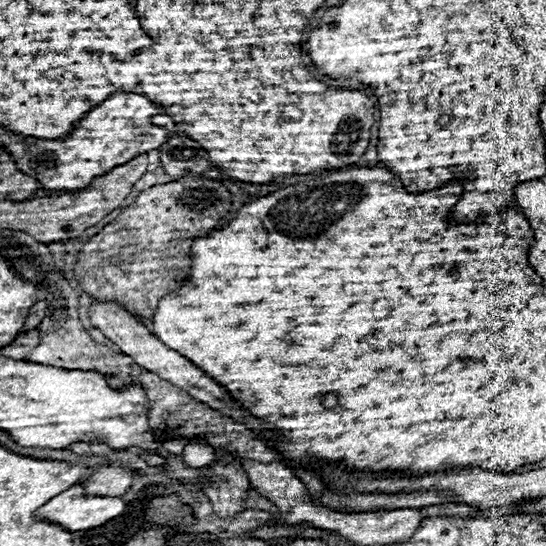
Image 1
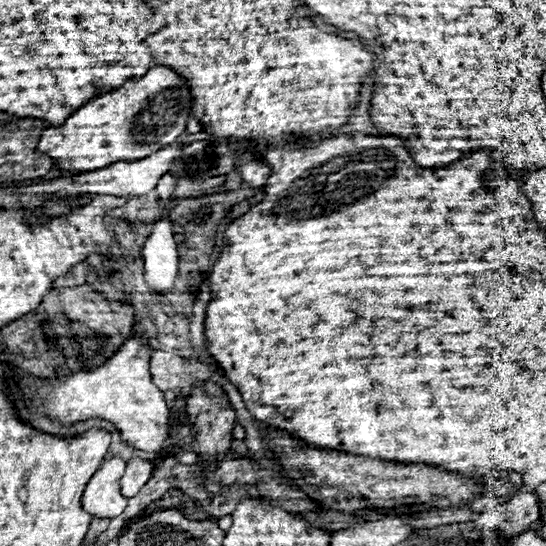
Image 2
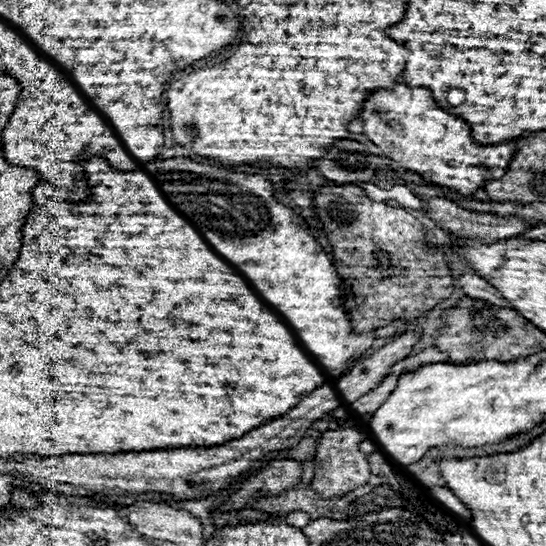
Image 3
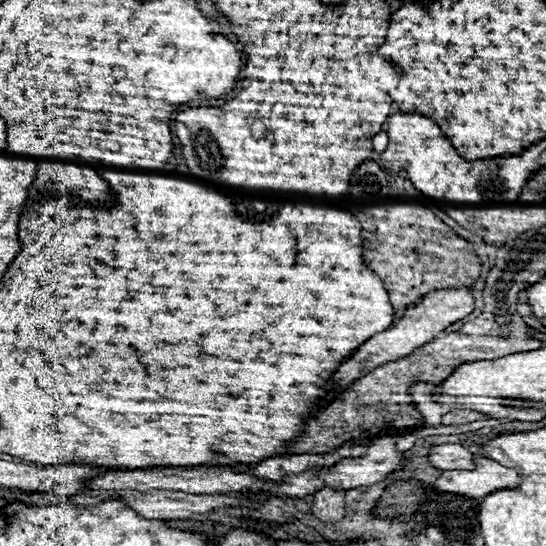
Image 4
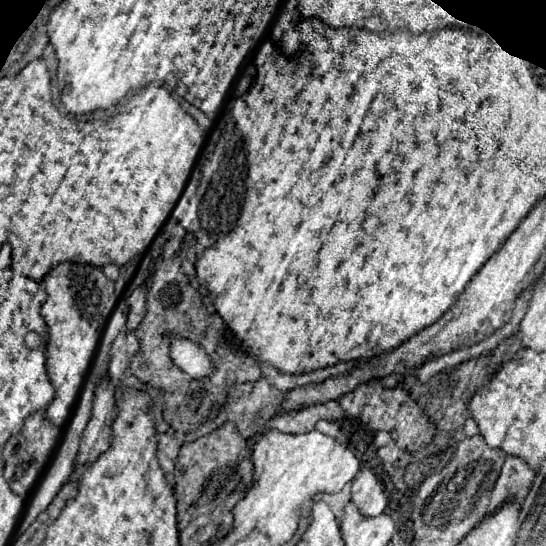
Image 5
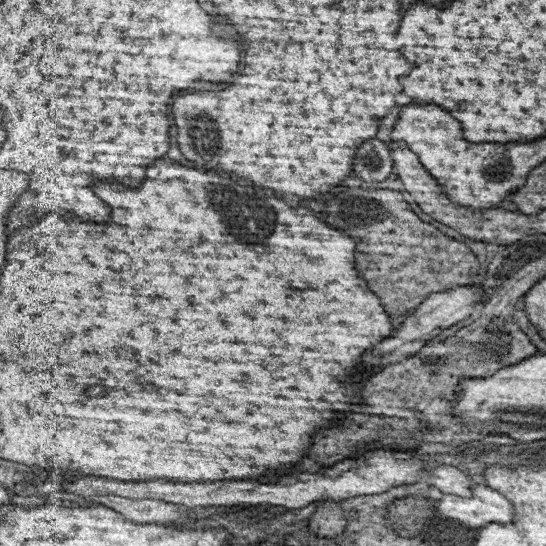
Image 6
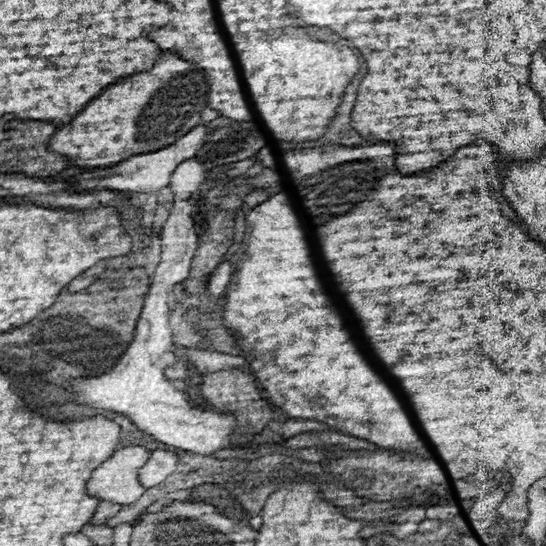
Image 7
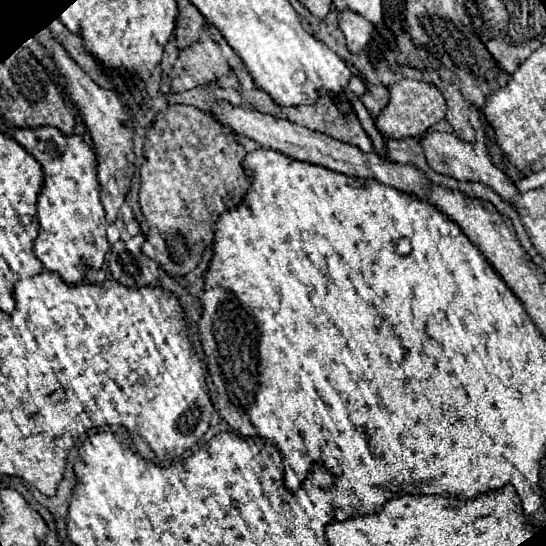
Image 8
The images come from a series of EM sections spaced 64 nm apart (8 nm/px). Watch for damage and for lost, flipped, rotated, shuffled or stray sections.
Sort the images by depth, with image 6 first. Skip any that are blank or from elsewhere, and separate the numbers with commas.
6, 4, 1, 8, 3, 5, 2, 7

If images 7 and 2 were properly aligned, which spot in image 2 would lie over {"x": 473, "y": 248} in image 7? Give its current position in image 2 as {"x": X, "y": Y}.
{"x": 494, "y": 240}

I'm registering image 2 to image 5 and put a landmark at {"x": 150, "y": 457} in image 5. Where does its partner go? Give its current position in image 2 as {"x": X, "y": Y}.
{"x": 51, "y": 266}

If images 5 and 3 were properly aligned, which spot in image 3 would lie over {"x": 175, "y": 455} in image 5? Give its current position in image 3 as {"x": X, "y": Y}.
{"x": 470, "y": 291}

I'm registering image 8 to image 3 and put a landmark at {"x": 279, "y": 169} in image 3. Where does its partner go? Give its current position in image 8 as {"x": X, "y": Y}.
{"x": 178, "y": 324}

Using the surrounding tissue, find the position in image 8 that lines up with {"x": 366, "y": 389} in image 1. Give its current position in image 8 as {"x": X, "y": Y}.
{"x": 416, "y": 280}

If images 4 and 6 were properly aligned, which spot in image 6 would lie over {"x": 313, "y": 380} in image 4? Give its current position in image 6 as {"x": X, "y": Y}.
{"x": 314, "y": 387}

